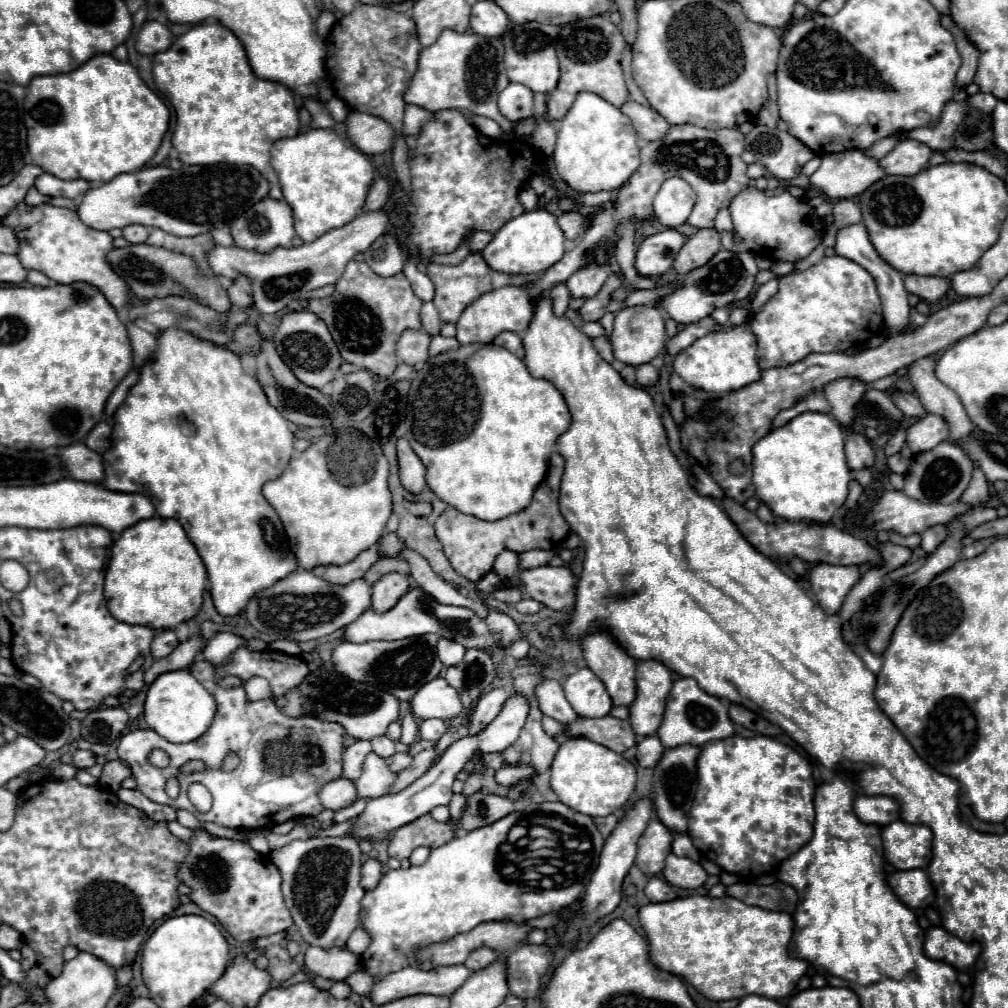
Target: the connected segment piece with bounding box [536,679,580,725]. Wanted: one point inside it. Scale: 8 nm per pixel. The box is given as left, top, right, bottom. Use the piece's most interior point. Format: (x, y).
(550, 694)

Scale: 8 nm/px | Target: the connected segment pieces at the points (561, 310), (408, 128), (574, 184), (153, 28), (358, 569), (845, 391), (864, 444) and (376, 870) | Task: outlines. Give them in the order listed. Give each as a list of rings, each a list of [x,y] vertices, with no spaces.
[[[560,283],[560,285],[552,287],[552,289],[548,291],[548,299],[552,301],[554,315],[556,315],[556,317],[562,317],[562,315],[566,313],[566,309],[568,309],[568,301],[570,301],[570,295],[568,295],[566,285]]]
[[[406,105],[406,113],[404,113],[404,135],[416,135],[422,127],[424,121],[432,119],[430,111],[424,111],[422,107],[416,105]]]
[[[580,93],[562,119],[552,159],[556,173],[576,193],[614,191],[620,189],[640,165],[638,135],[632,121],[618,107],[594,93]]]
[[[148,21],[138,33],[136,49],[142,55],[154,55],[166,51],[170,43],[172,43],[172,33],[168,31],[168,27],[162,25],[160,21]]]
[[[370,547],[366,551],[362,551],[354,561],[340,565],[340,567],[314,567],[312,573],[328,583],[336,583],[336,585],[344,585],[344,583],[352,583],[356,579],[362,579],[362,575],[380,559],[378,549]]]
[[[838,379],[824,387],[824,395],[832,407],[830,415],[842,425],[850,427],[854,421],[856,403],[862,399],[866,385],[858,379]]]
[[[848,433],[848,437],[846,437],[846,459],[848,459],[848,467],[852,471],[860,471],[864,467],[872,467],[876,455],[874,455],[874,449],[864,435]]]
[[[368,859],[362,865],[362,881],[360,881],[360,885],[364,889],[372,889],[380,881],[380,877],[382,877],[382,863],[378,859]]]

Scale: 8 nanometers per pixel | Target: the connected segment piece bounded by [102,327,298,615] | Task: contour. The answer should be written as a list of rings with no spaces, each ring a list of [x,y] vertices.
[[[168,327],[168,329],[160,329],[158,337],[156,337],[156,347],[154,351],[146,357],[142,369],[140,369],[140,375],[138,375],[138,381],[134,387],[130,387],[128,391],[128,397],[124,399],[124,403],[116,409],[114,413],[114,429],[112,429],[112,449],[108,451],[108,455],[102,455],[104,457],[104,469],[106,469],[106,479],[104,479],[104,485],[108,489],[114,489],[116,491],[116,477],[120,473],[124,473],[130,481],[134,483],[140,483],[144,487],[146,493],[150,493],[152,497],[152,503],[156,507],[156,513],[160,517],[172,517],[176,519],[184,531],[188,533],[190,541],[196,545],[204,565],[206,565],[206,571],[208,571],[208,579],[212,583],[210,587],[210,593],[212,593],[212,599],[214,599],[214,605],[218,609],[220,615],[238,615],[246,605],[248,601],[252,599],[252,595],[256,595],[256,591],[260,589],[266,589],[270,585],[274,585],[276,581],[284,579],[288,573],[292,573],[298,565],[296,565],[296,559],[294,555],[286,549],[286,533],[284,533],[284,527],[276,515],[276,511],[270,507],[270,503],[264,499],[262,495],[262,485],[270,479],[278,479],[282,473],[284,473],[284,467],[290,463],[292,459],[292,443],[294,443],[294,435],[290,433],[288,429],[288,421],[268,403],[260,383],[250,377],[238,355],[212,343],[212,341],[206,341],[206,339],[200,339],[196,335],[192,335],[190,331],[182,329],[182,327]]]

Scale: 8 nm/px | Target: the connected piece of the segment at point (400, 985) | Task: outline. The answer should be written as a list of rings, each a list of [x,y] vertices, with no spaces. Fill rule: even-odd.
[[[406,965],[400,971],[380,977],[374,983],[368,997],[376,1007],[380,1007],[394,999],[420,995],[420,993],[452,995],[468,979],[468,975],[470,971],[464,965],[434,967],[430,971]]]

